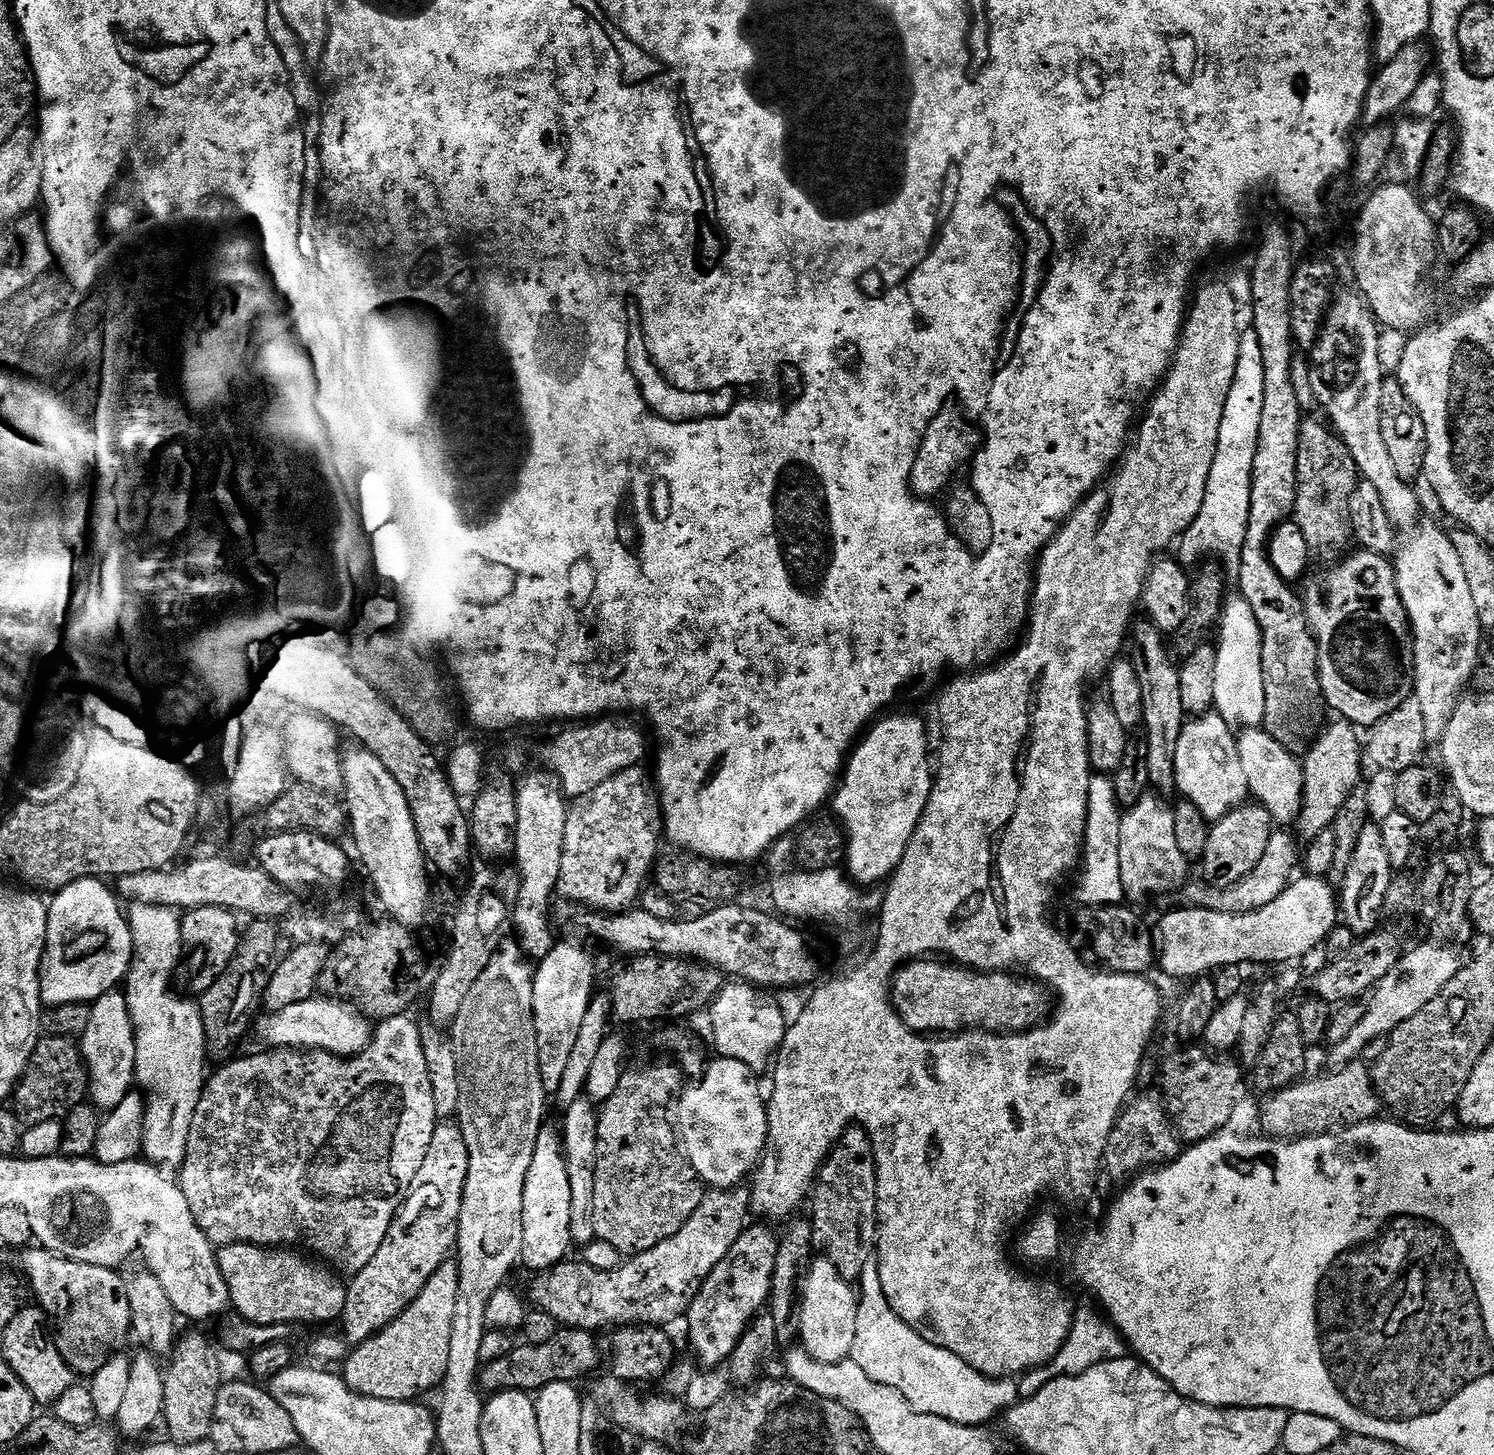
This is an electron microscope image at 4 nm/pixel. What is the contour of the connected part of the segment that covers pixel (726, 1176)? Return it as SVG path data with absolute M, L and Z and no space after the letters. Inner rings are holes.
M721 1058L714 1060L712 1065L709 1063L703 1069L704 1080L698 1081L693 1088L683 1089L679 1097L680 1105L678 1100L674 1108L674 1128L678 1133L683 1155L697 1177L709 1189L731 1190L743 1185L760 1167L764 1149L768 1147L768 1109L765 1097L760 1097L760 1084L756 1081L759 1079L751 1069L740 1061Z

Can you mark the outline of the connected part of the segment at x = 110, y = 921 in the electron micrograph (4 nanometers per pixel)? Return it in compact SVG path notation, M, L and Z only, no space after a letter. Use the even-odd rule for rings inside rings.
M95 878L76 880L51 897L44 960L40 963L40 999L47 1007L49 1004L49 1009L91 1005L127 977L133 952L125 913L99 912L92 908L84 916L84 900L102 903L104 887L105 881Z

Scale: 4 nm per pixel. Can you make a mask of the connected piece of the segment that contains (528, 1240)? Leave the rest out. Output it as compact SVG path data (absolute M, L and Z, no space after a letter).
M535 1162L526 1174L525 1192L522 1194L522 1257L523 1267L544 1274L565 1263L568 1248L573 1247L571 1222L571 1188L563 1163Z

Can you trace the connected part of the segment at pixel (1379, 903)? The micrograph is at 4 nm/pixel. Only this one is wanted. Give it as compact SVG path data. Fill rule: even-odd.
M1370 822L1362 830L1362 838L1358 838L1358 846L1352 855L1348 873L1342 878L1344 884L1340 889L1340 912L1349 930L1355 937L1361 938L1379 927L1380 914L1385 909L1386 892L1394 883L1394 869L1390 857L1386 854L1382 834L1375 823Z

